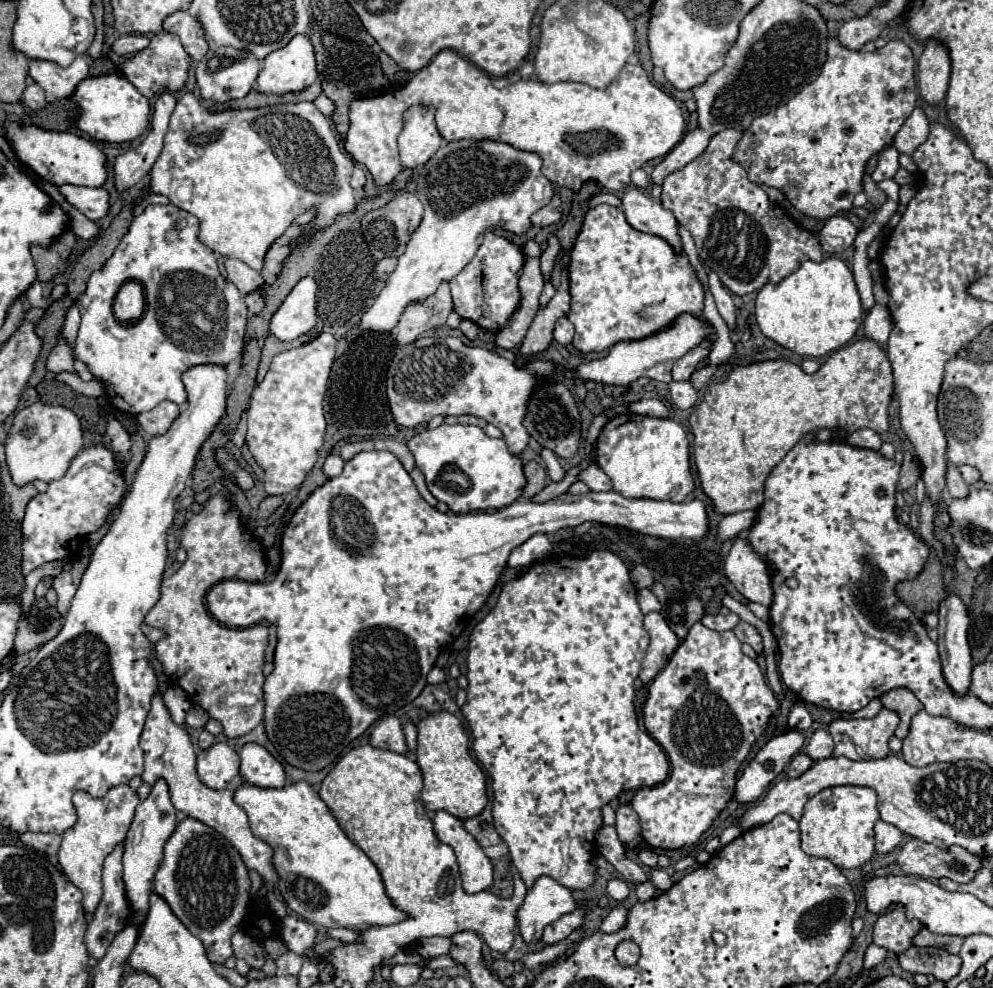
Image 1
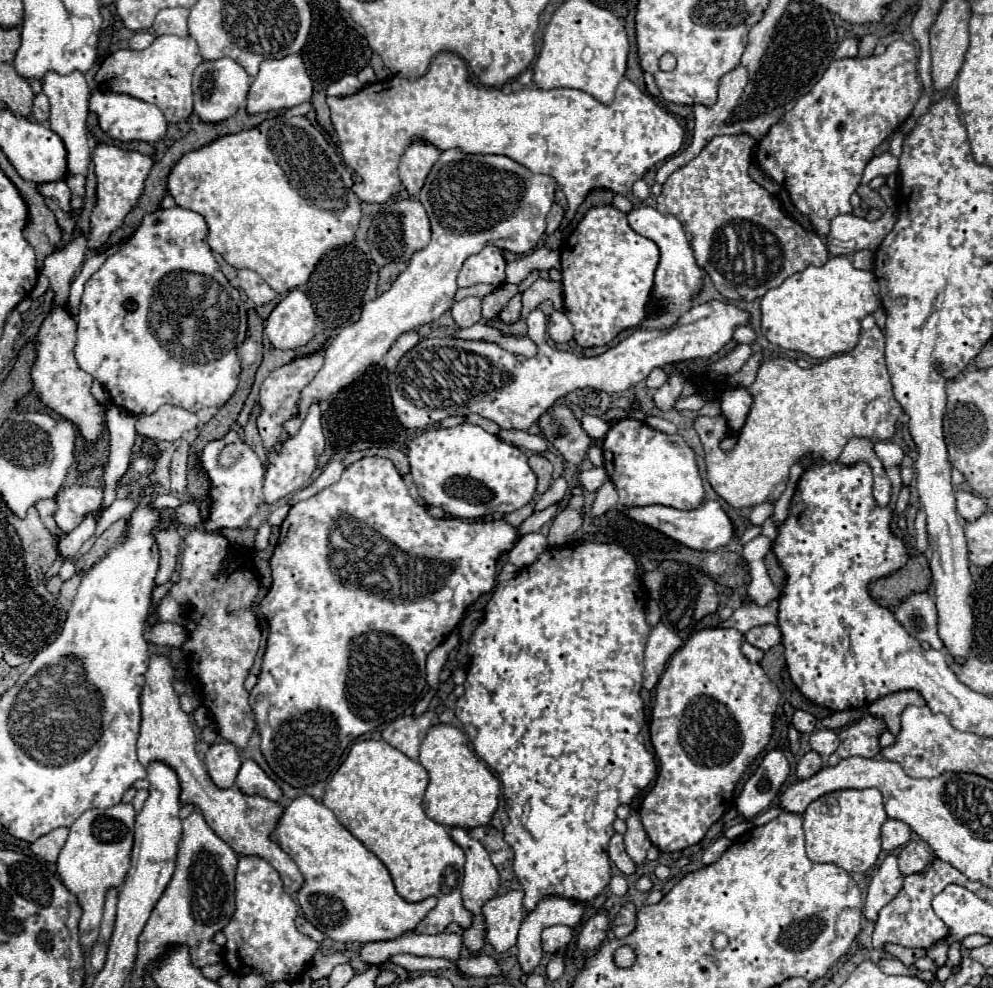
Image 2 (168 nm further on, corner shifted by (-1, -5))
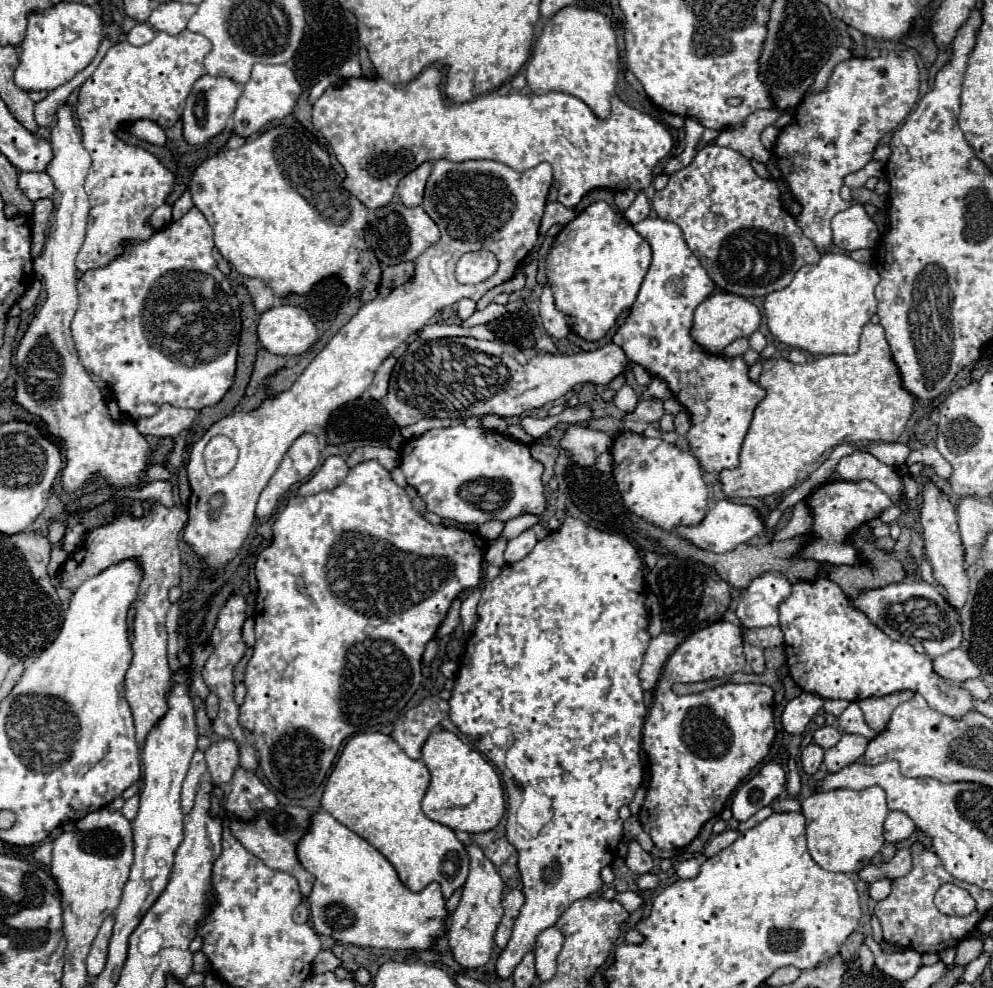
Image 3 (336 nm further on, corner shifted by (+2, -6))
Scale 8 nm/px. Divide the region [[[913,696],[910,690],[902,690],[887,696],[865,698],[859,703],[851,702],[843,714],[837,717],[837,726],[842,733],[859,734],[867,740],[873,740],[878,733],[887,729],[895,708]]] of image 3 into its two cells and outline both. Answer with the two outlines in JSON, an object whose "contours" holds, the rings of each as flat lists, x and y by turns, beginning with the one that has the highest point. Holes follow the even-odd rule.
{"contours":[[[902,690,894,692,894,694,887,694,887,696,865,698,858,705,862,710,864,722,874,732,880,733,887,729,895,708,902,702,911,700,913,696,914,693,910,690]],[[851,702,846,710,838,716,838,728,842,733,859,734,865,736,867,740,873,740,877,737,877,732,864,722,862,710,859,708,858,702]]]}

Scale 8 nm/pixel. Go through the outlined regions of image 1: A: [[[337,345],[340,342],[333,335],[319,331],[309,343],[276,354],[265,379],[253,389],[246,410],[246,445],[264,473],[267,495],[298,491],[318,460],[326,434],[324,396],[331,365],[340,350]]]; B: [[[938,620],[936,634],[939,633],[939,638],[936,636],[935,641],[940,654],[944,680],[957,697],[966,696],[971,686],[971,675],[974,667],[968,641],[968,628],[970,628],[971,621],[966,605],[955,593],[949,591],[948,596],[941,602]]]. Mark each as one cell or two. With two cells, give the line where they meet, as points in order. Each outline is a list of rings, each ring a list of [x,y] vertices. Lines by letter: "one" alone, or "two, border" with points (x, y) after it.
A: one
B: one

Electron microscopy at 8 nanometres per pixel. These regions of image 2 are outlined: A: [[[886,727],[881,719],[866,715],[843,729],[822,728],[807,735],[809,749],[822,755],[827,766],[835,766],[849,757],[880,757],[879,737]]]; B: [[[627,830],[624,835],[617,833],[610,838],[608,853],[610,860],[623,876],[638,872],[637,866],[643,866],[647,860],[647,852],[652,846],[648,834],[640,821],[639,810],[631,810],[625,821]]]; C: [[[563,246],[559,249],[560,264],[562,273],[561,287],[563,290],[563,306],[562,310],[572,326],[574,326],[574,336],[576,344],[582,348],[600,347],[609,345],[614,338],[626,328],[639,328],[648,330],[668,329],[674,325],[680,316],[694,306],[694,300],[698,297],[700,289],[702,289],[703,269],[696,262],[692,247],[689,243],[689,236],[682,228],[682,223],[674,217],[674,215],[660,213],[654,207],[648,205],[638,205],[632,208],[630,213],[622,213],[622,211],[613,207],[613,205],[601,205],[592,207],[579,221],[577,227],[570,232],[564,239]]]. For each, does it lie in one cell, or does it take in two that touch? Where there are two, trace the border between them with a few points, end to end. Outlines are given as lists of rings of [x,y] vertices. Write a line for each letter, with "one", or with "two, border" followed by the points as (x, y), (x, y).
A: two, border (838, 731), (839, 743), (827, 757), (826, 761)
B: two, border (623, 835), (625, 852), (637, 865)
C: two, border (627, 213), (629, 226), (649, 238), (659, 251), (645, 317), (638, 327)

